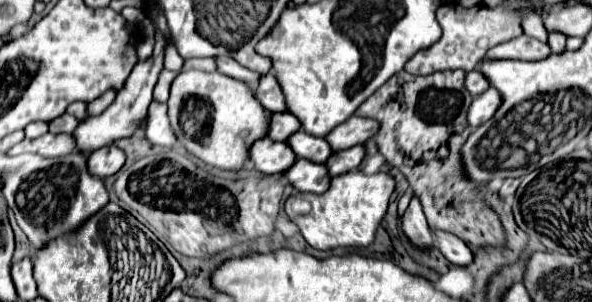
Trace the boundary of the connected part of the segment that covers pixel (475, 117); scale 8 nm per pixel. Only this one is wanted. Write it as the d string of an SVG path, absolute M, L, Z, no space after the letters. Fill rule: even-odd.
M487 89L483 95L479 95L469 107L469 125L477 127L487 123L487 119L493 117L495 109L499 109L499 101L503 99L499 97L499 93L495 93L495 89Z

